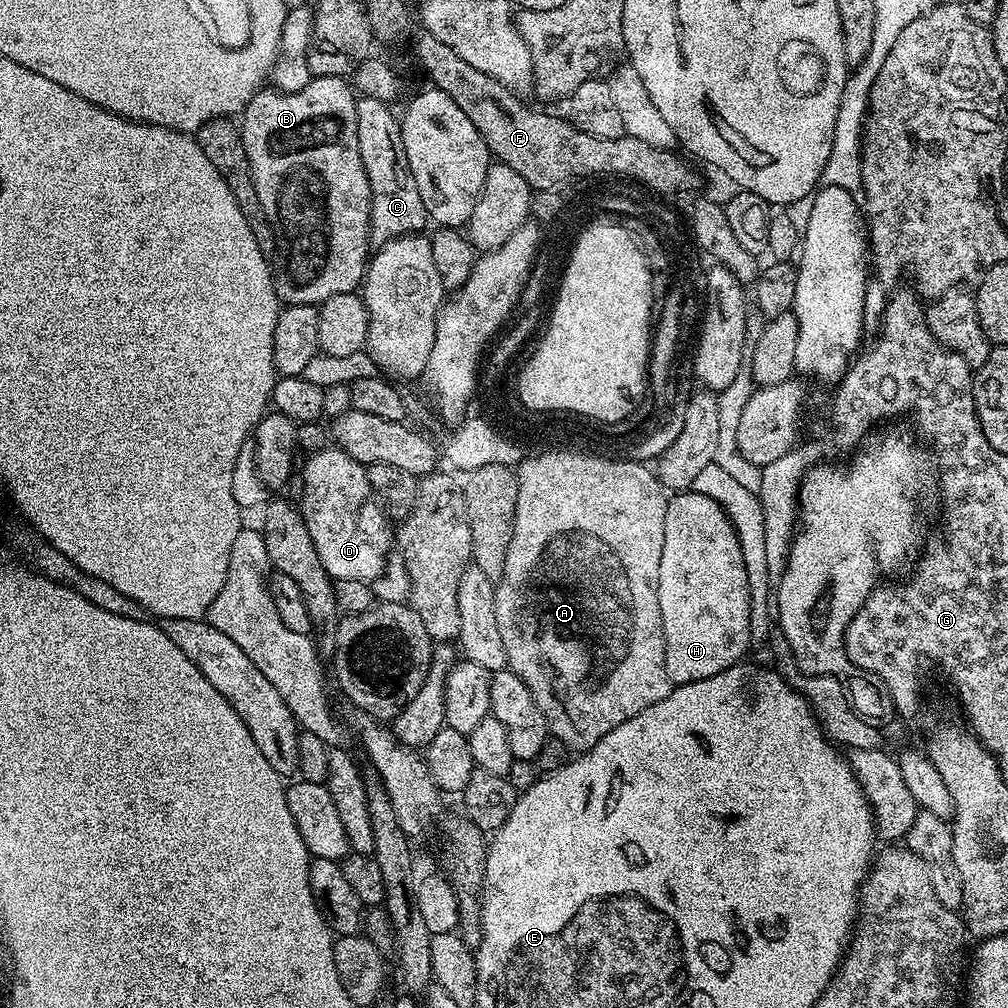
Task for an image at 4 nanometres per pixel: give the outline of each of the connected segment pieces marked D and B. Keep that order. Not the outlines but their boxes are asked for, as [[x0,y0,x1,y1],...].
[[298,446,394,582],[238,76,370,306]]

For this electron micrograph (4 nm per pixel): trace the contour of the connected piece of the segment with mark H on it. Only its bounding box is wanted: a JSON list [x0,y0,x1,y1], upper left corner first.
[658,490,754,685]

